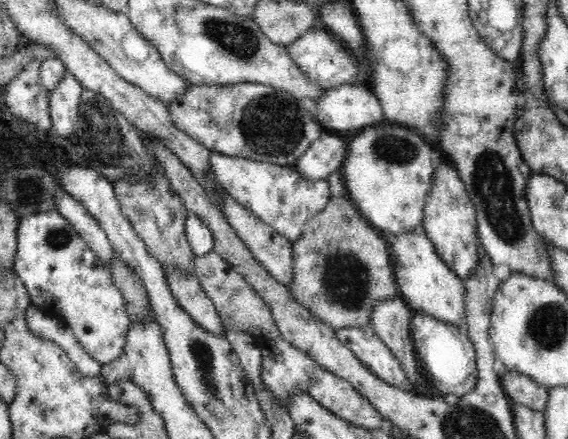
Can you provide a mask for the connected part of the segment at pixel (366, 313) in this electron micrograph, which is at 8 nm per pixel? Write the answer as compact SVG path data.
M347 195L332 197L322 212L306 222L300 238L293 242L293 250L293 277L291 283L285 287L296 302L334 332L342 328L370 325L371 310L376 303L399 295L394 267L391 264L390 240L361 216Z

